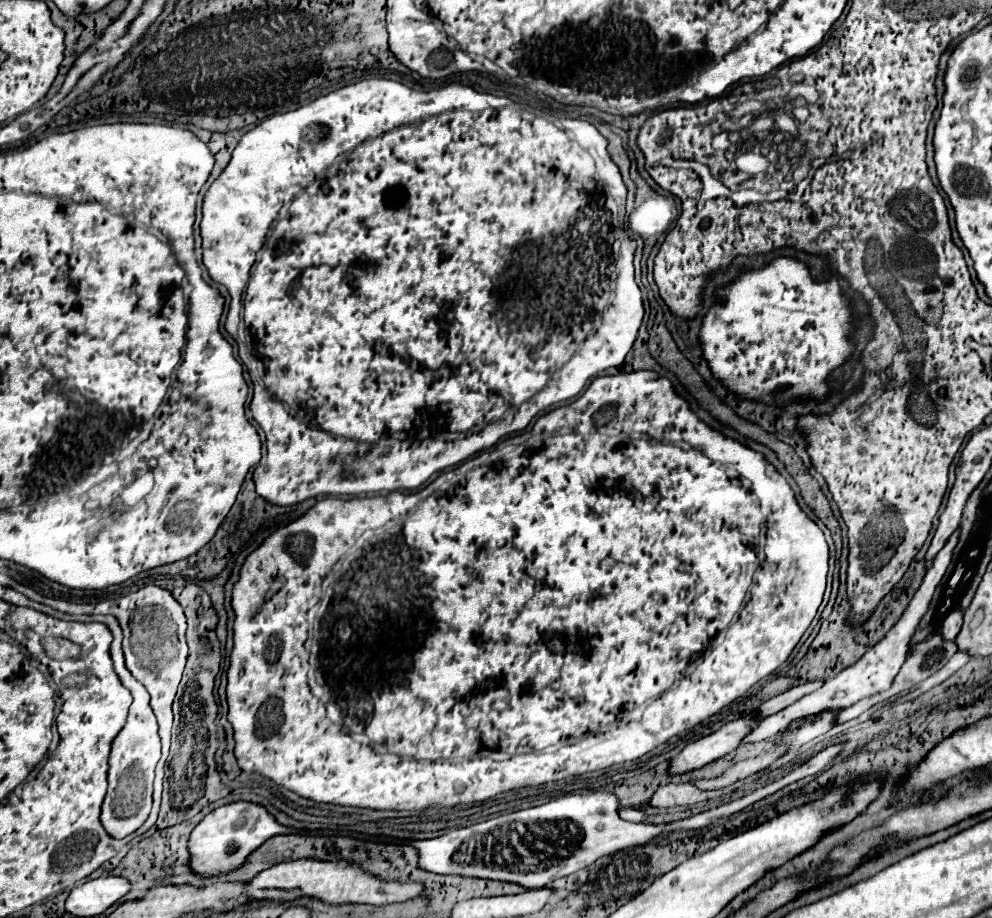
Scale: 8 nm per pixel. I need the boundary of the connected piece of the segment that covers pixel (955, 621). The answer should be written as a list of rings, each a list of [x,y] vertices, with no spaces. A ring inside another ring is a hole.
[[[952,610],[946,620],[942,622],[942,638],[948,642],[948,640],[954,640],[958,636],[962,628],[962,612],[960,610]]]

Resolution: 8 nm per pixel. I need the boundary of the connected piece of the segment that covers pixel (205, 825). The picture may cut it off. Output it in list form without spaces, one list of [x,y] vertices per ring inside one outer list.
[[[248,802],[226,804],[212,810],[190,834],[188,854],[190,854],[190,870],[200,878],[214,878],[220,874],[230,874],[242,868],[248,856],[258,850],[272,836],[284,834],[286,830],[262,808]]]

